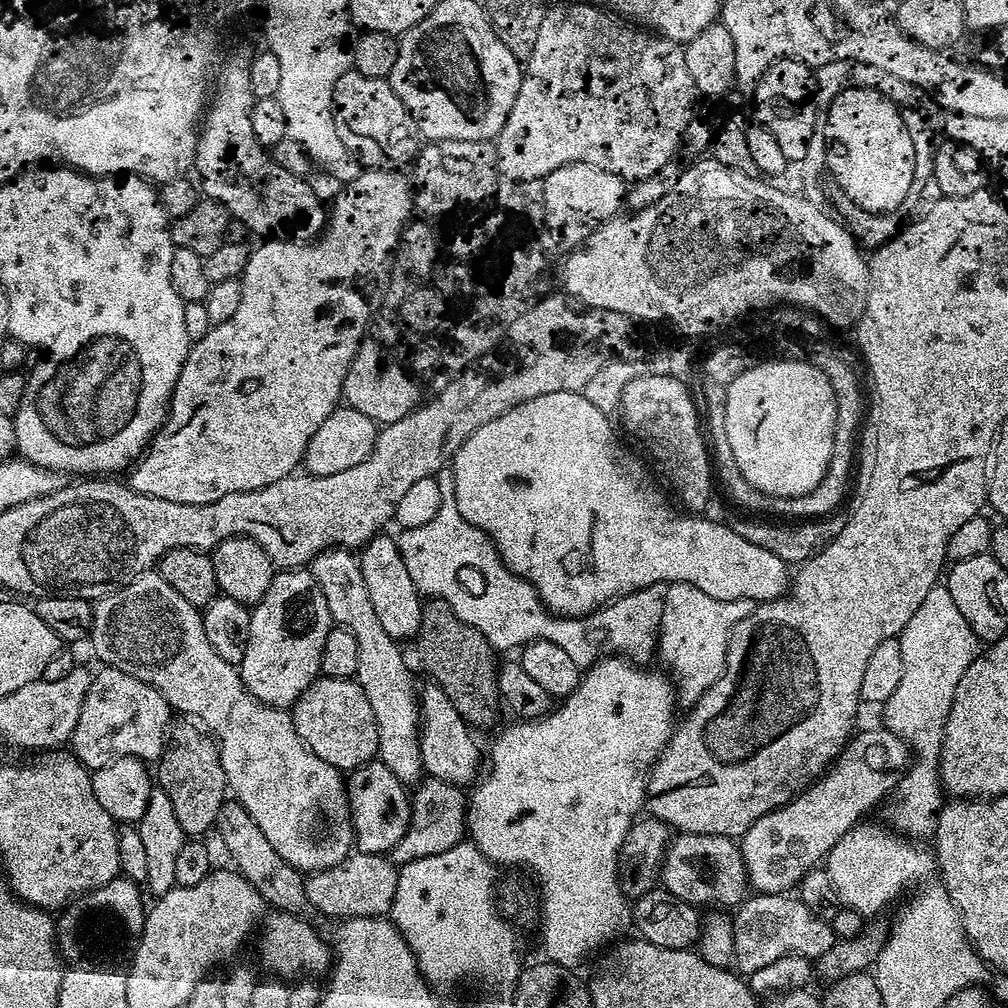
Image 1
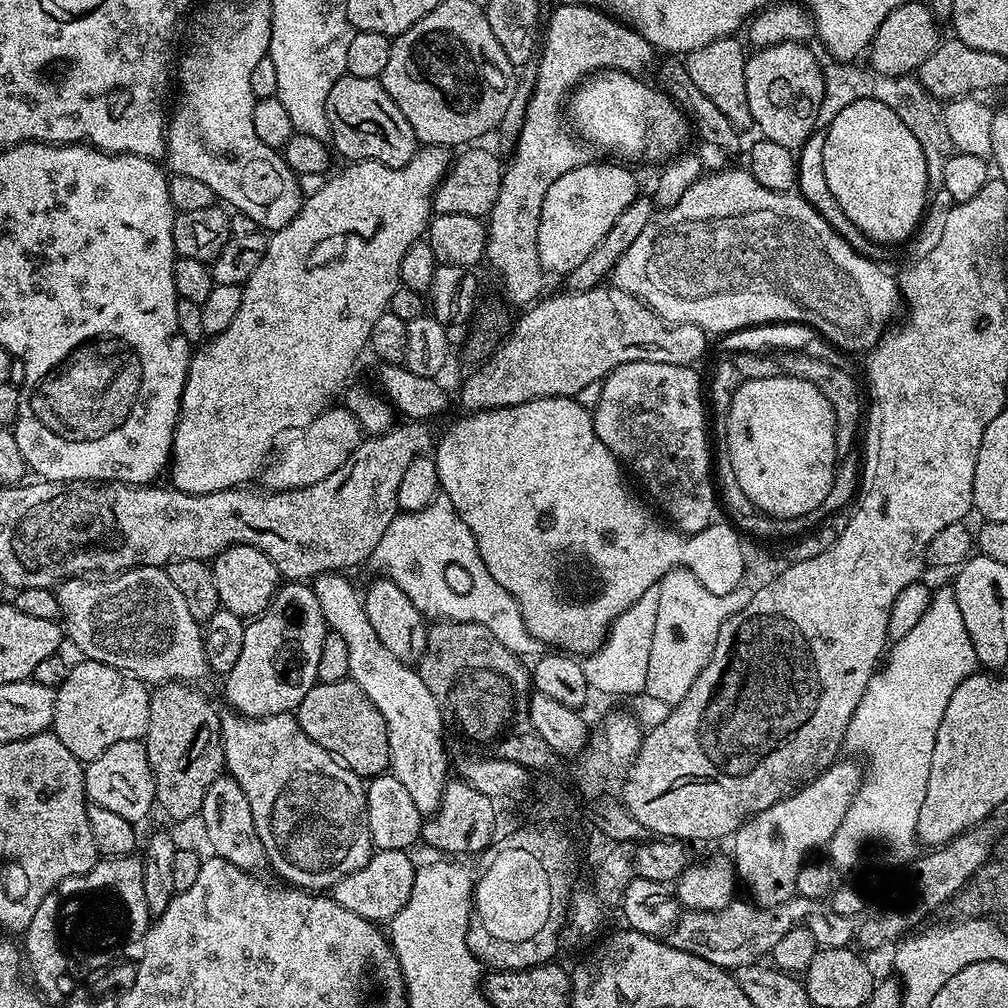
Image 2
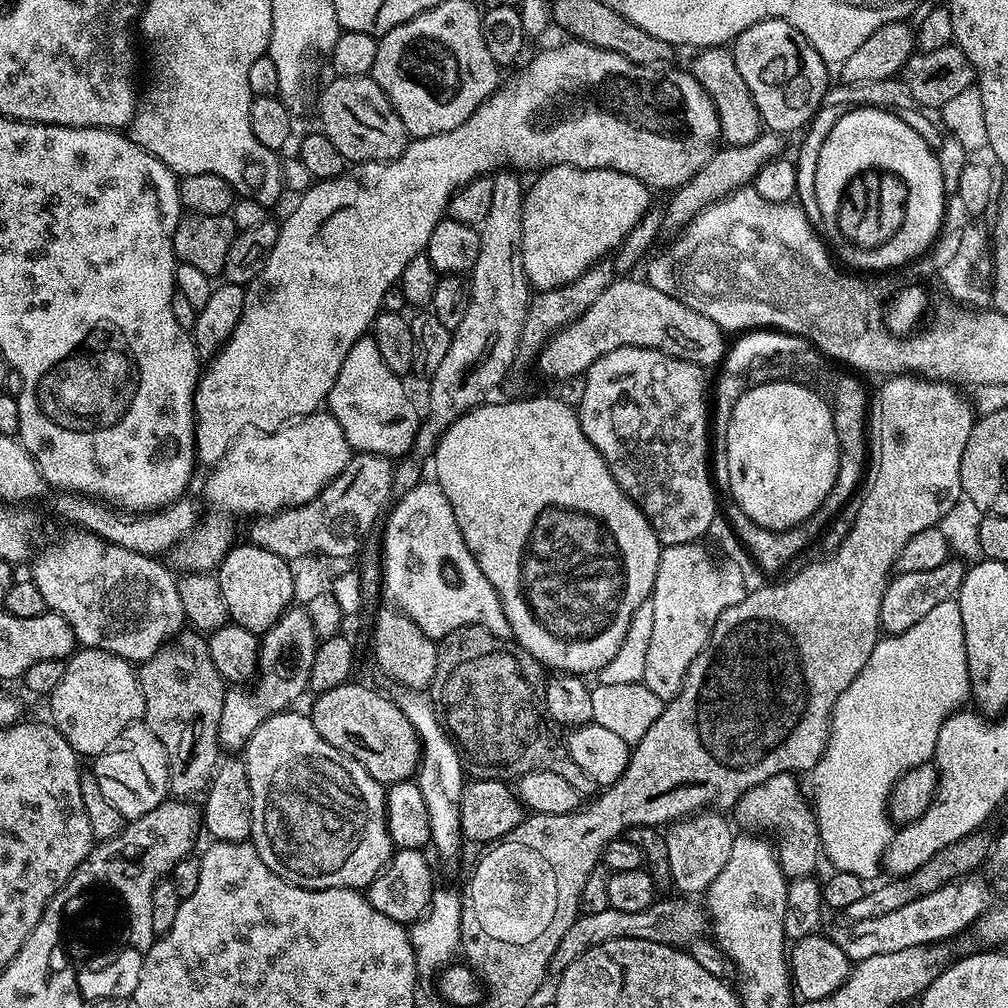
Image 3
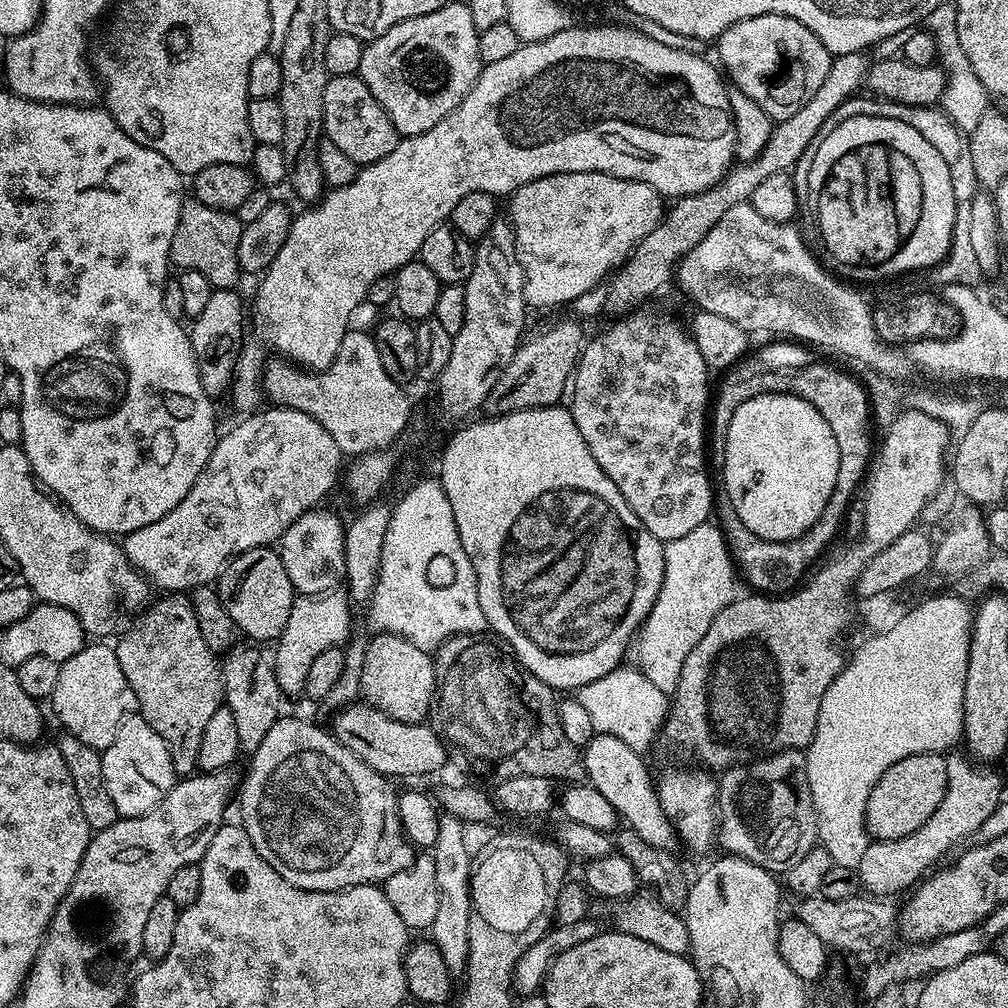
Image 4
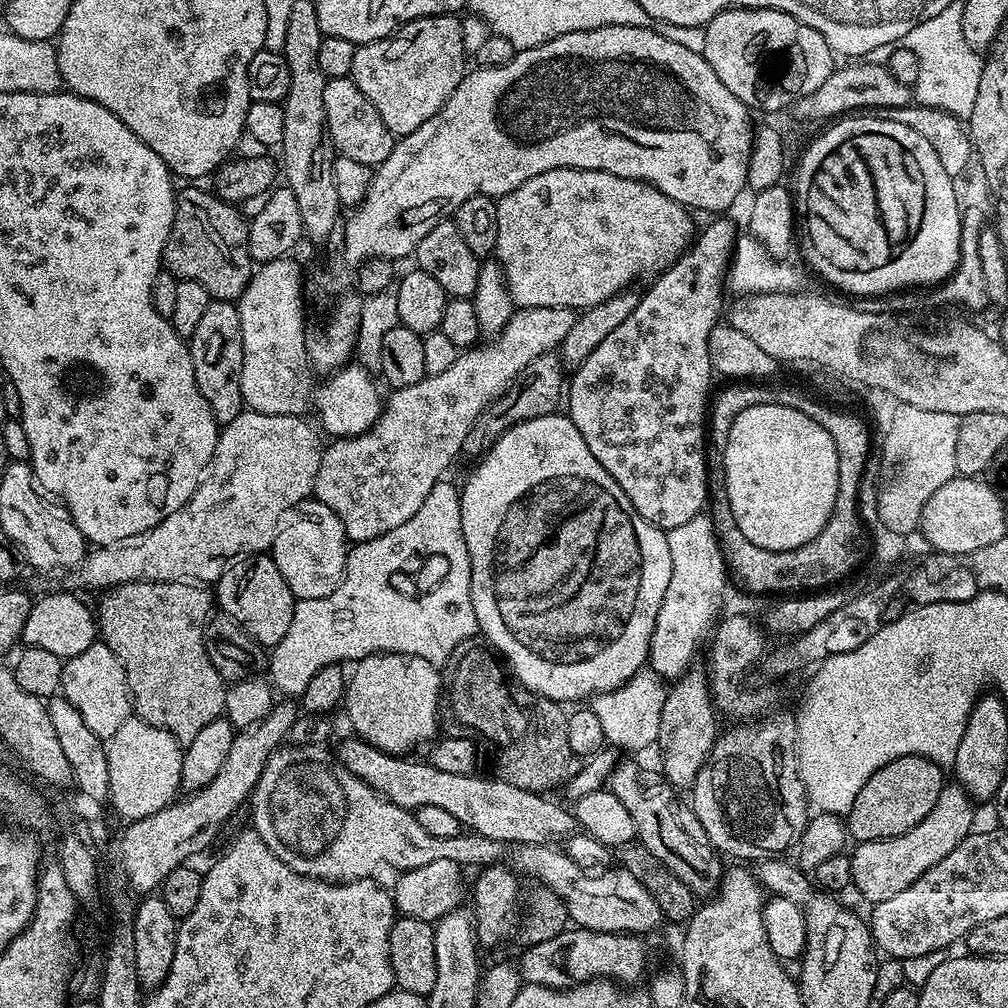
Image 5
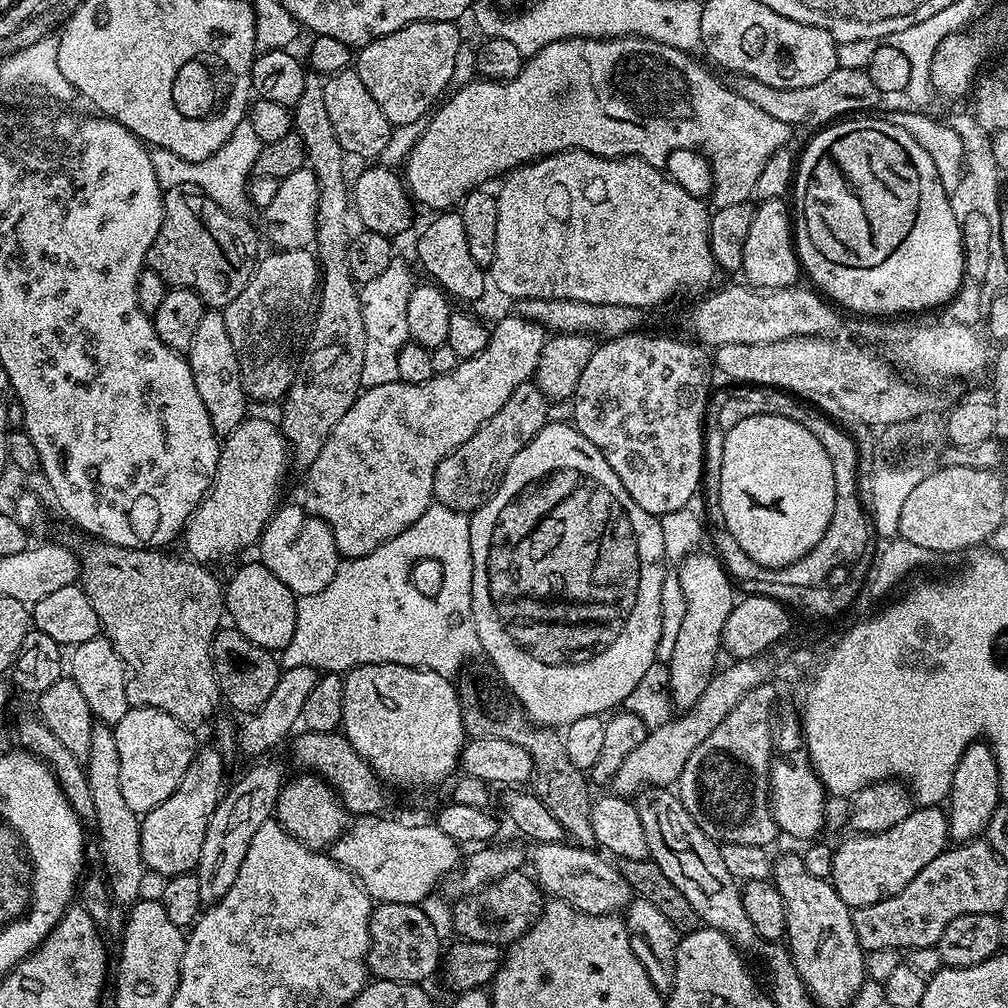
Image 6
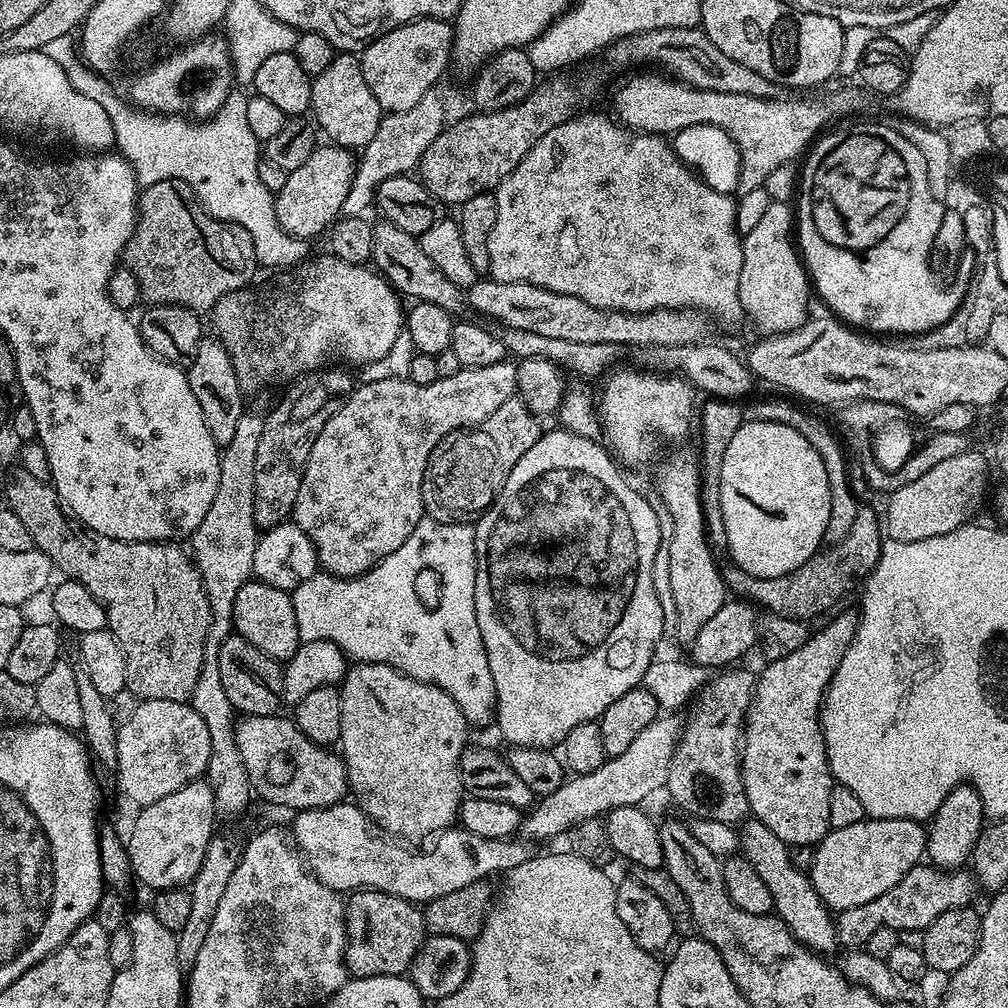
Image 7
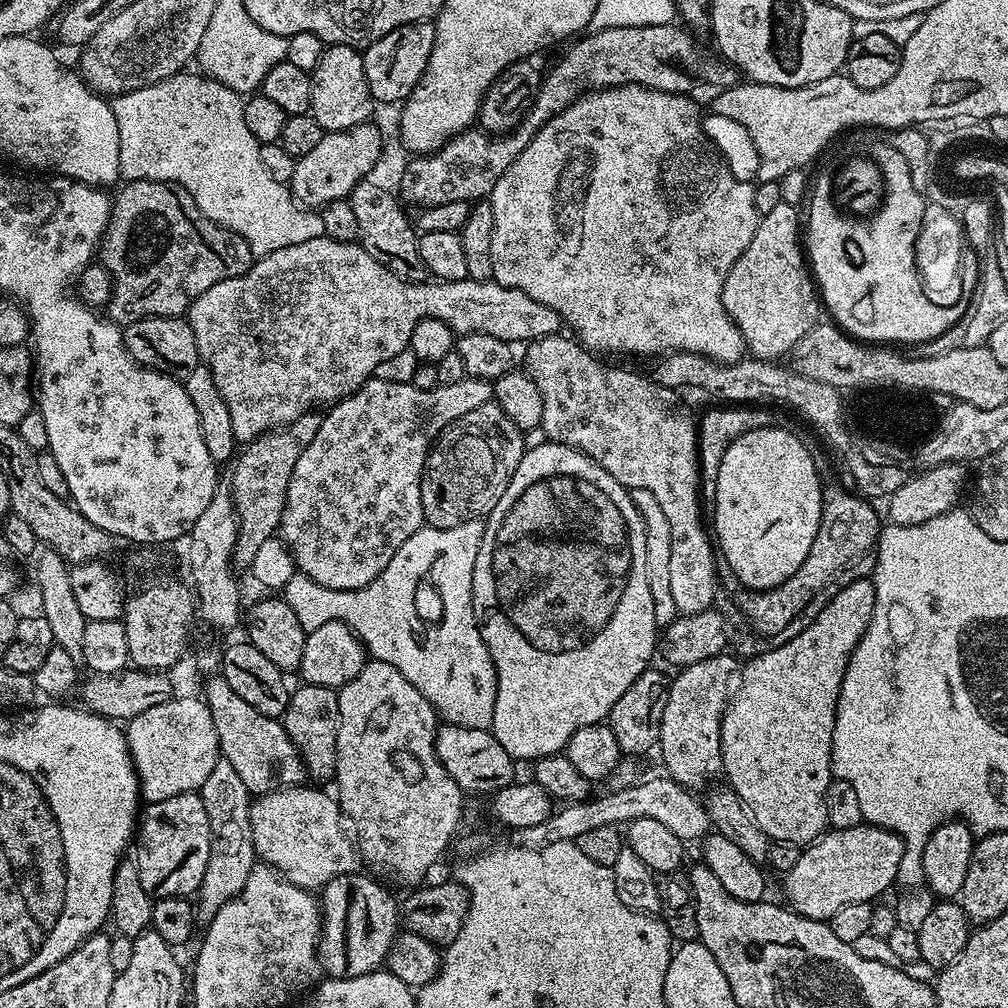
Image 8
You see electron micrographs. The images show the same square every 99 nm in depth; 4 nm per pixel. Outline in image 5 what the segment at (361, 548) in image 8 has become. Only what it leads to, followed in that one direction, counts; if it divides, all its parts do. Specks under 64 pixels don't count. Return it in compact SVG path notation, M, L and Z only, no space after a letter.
M562 306L516 308L504 328L495 333L496 340L461 351L454 366L448 367L442 374L424 376L422 382L414 382L414 386L395 389L392 397L387 397L380 417L367 432L333 439L333 444L324 448L322 462L318 466L314 496L341 519L347 539L361 544L382 534L390 534L390 530L414 518L414 514L418 514L418 506L426 502L426 494L430 494L430 490L434 490L437 482L447 473L444 471L451 466L452 459L460 451L465 451L468 436L478 417L508 391L508 387L520 377L526 366L530 366L530 362L534 362L534 358L553 351L563 342L574 327L576 317L573 309Z

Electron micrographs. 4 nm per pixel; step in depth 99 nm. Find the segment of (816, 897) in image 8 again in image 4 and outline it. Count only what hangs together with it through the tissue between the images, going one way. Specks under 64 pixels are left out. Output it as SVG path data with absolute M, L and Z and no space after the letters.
M952 754L947 759L949 784L946 786L945 797L934 814L912 834L907 834L904 838L895 838L893 841L878 840L869 843L869 848L861 856L859 853L860 883L873 897L892 898L895 892L911 889L929 869L945 859L943 856L959 840L964 840L967 836L975 837L982 822L986 822L986 818L990 818L990 814L994 814L994 810L1000 804L1000 776L988 769L991 767L978 766L977 761L964 754Z

